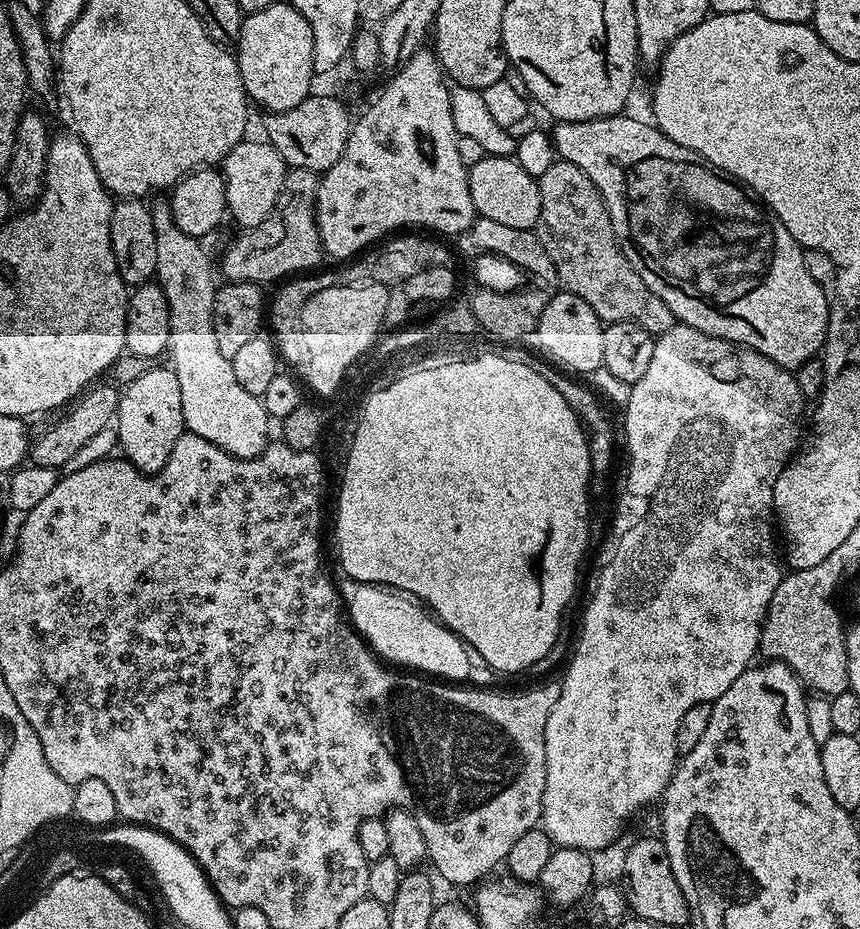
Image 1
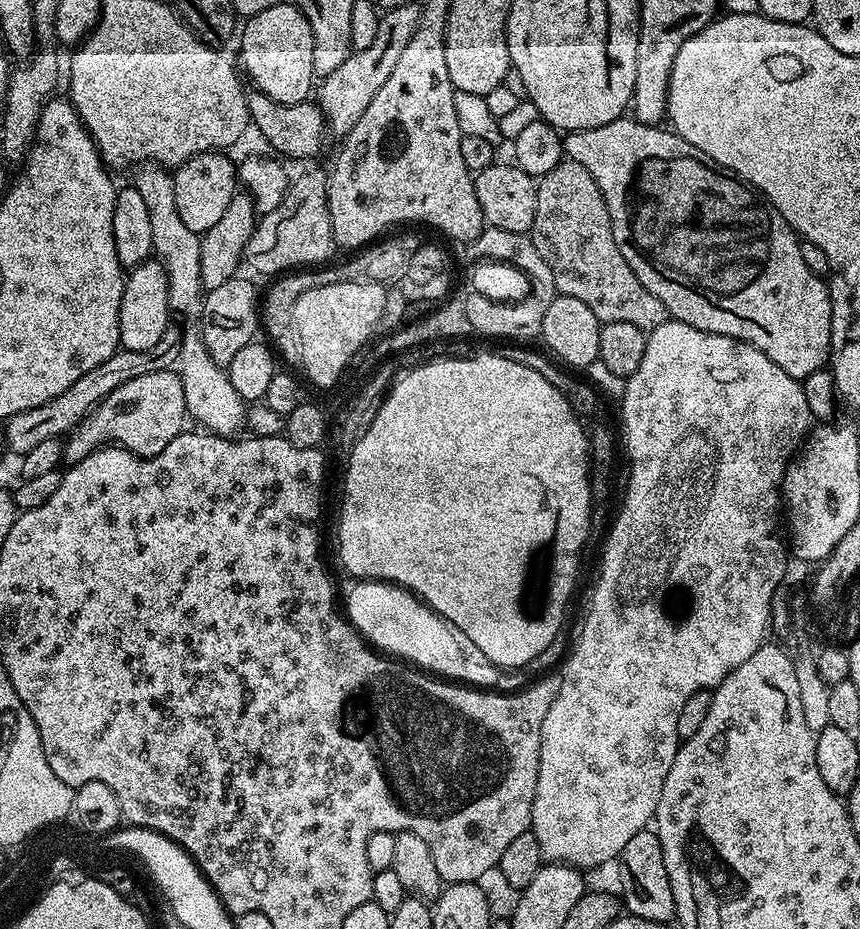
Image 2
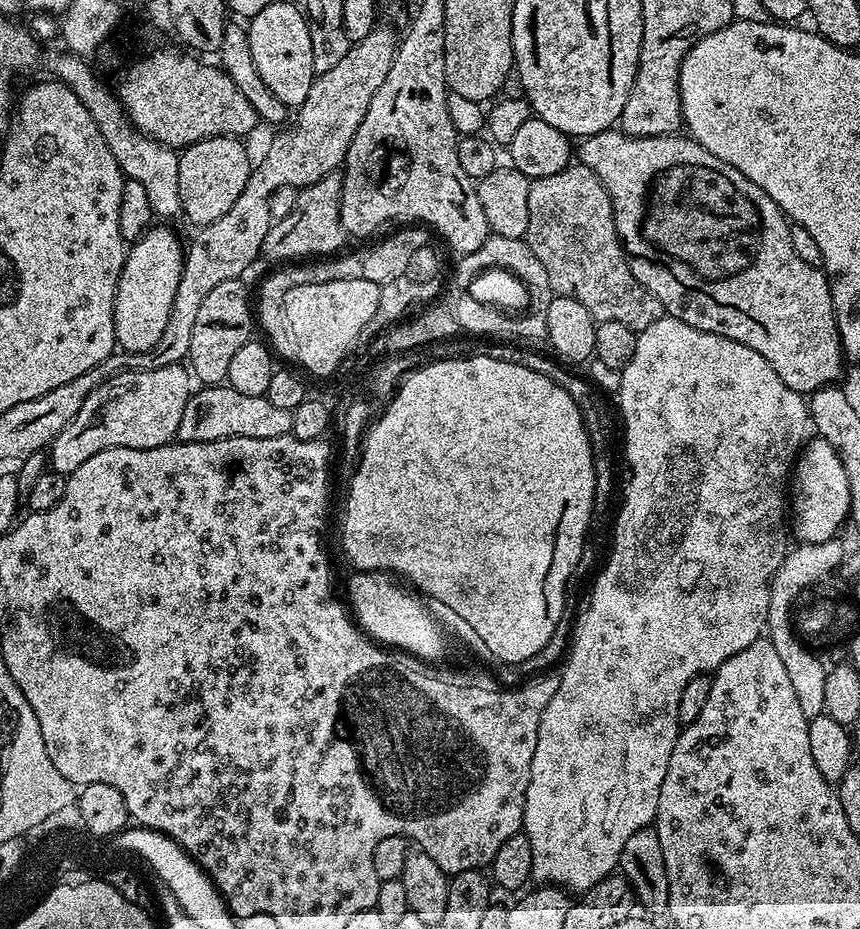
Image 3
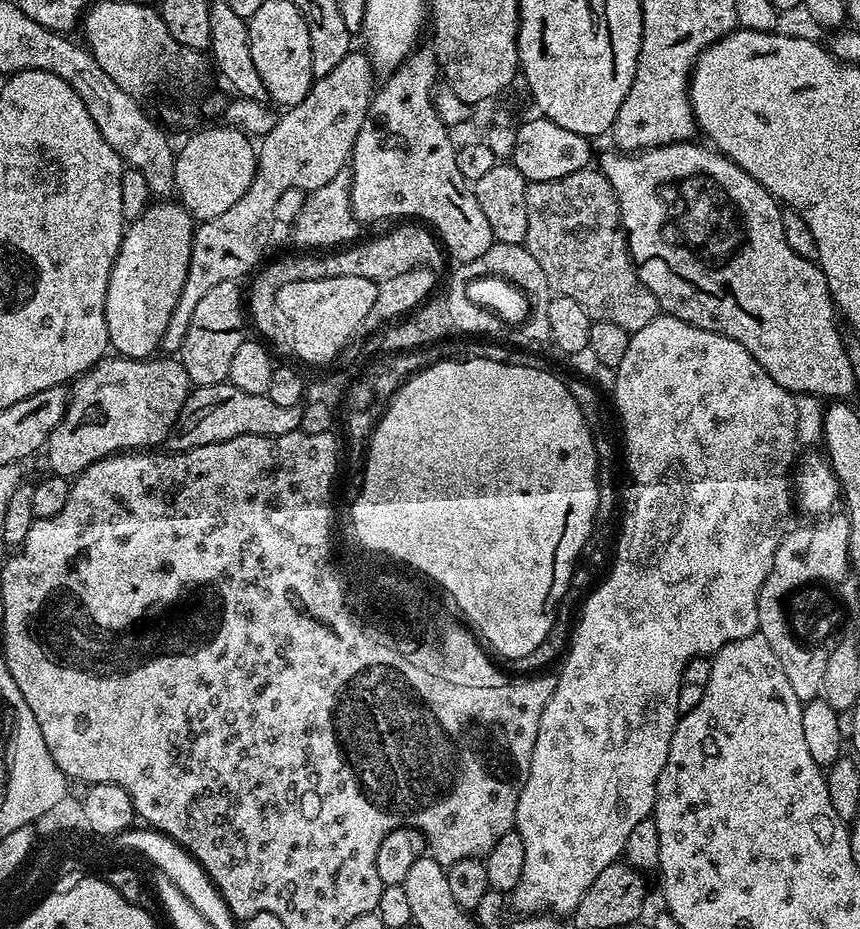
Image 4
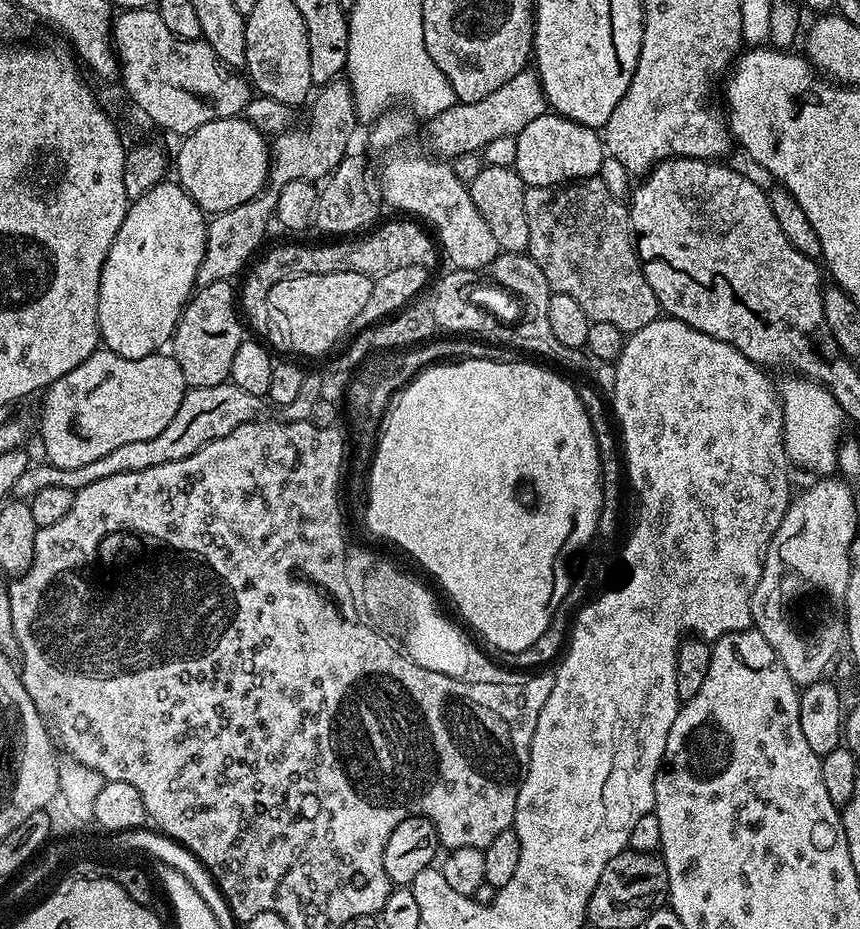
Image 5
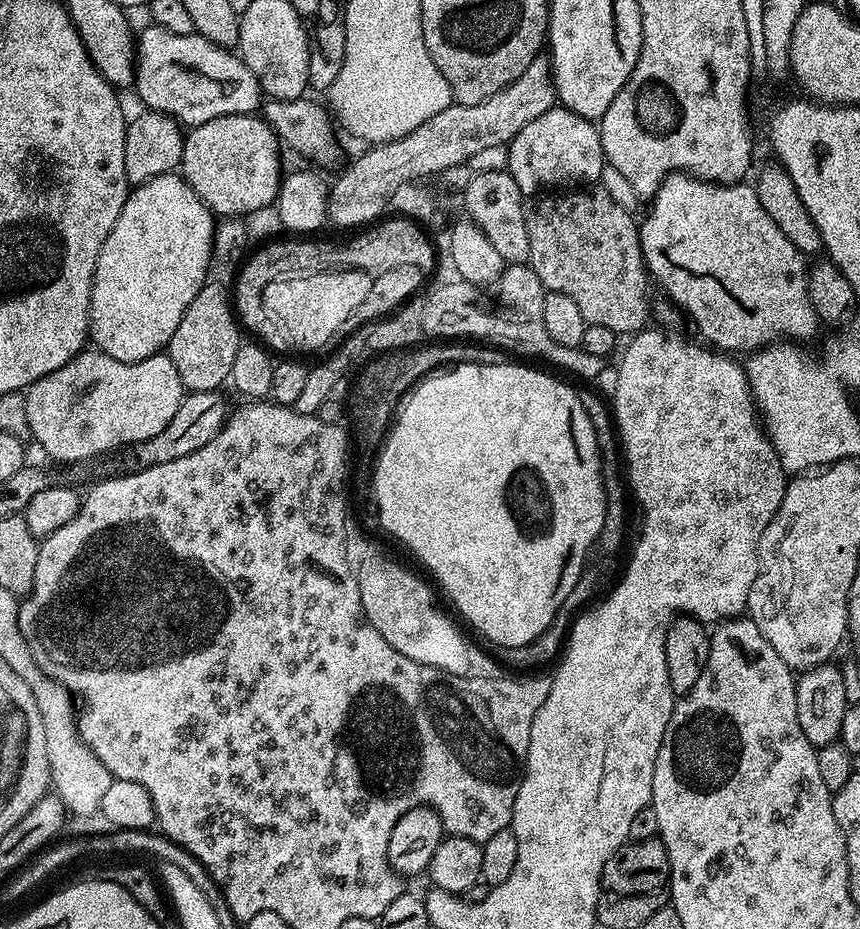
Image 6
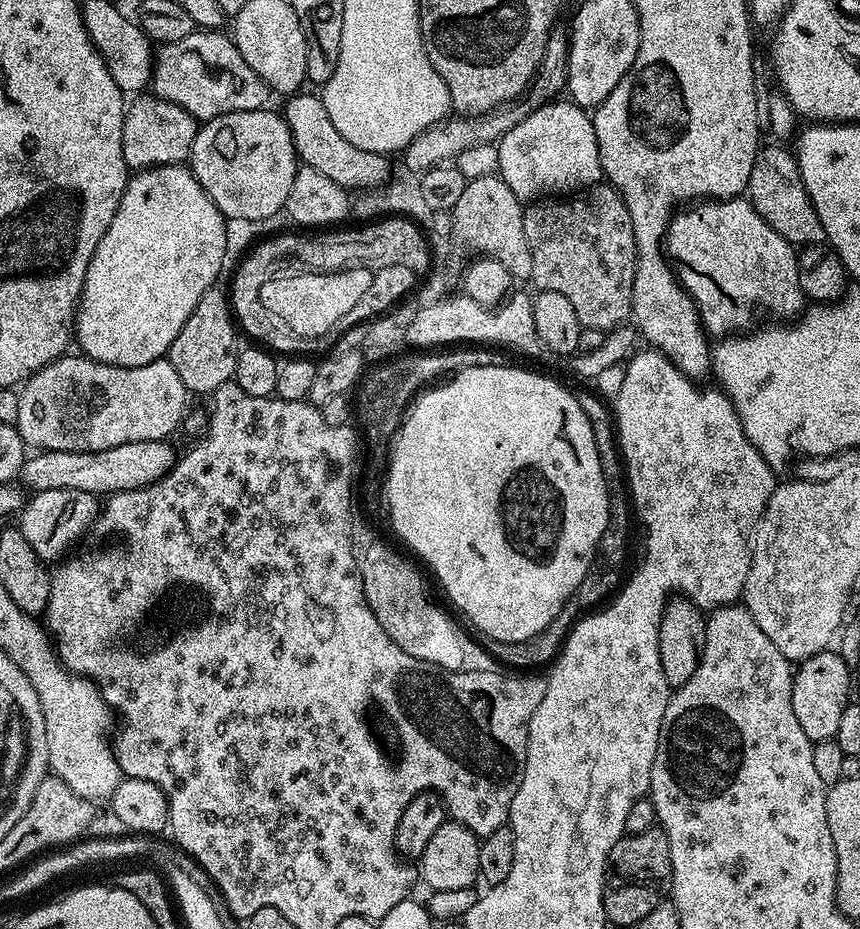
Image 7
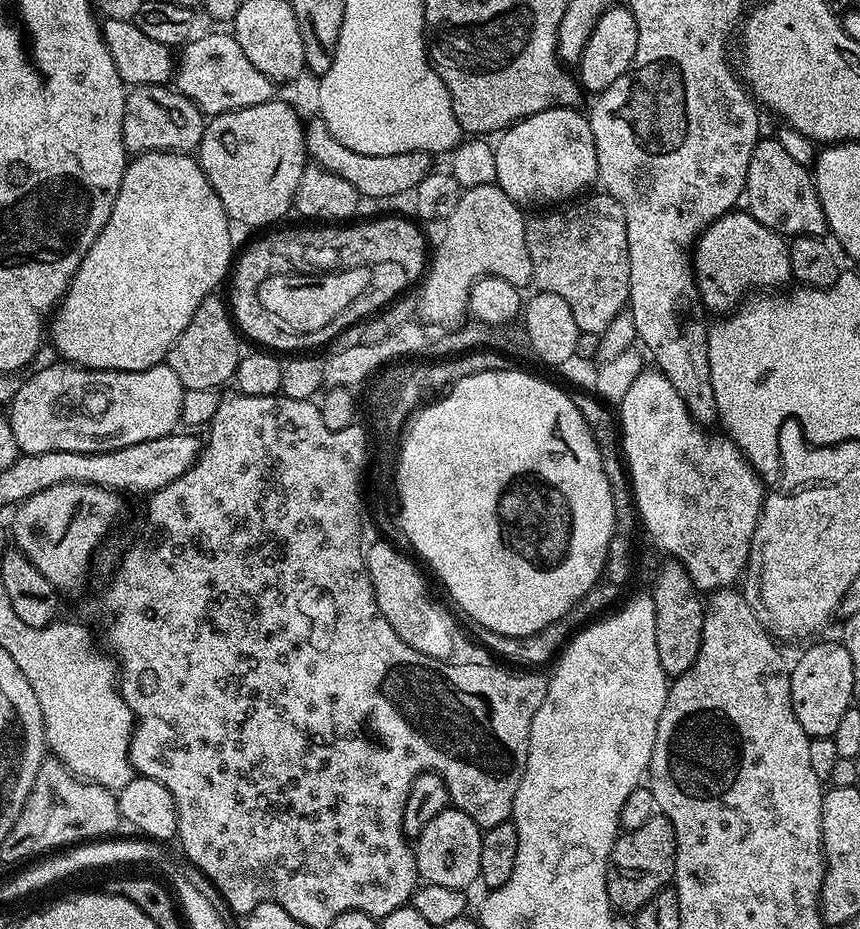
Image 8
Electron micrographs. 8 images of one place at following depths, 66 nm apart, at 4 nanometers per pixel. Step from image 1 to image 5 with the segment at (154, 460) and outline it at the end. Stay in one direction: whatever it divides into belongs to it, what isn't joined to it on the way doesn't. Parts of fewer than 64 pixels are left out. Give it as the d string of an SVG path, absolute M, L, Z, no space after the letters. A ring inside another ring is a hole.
M103 346L97 348L94 354L90 354L90 358L86 358L86 362L74 366L74 370L70 370L70 374L62 374L62 378L58 378L58 382L54 382L42 393L44 405L40 408L40 440L44 443L45 454L48 455L45 456L47 463L62 466L66 470L74 470L74 466L87 466L89 462L95 462L97 458L102 458L102 454L110 454L110 450L123 446L125 442L146 442L146 438L155 438L157 434L162 434L162 430L166 430L166 425L174 418L178 406L182 406L185 391L182 366L178 366L176 357L171 354L157 354L146 358L122 358L109 348Z

